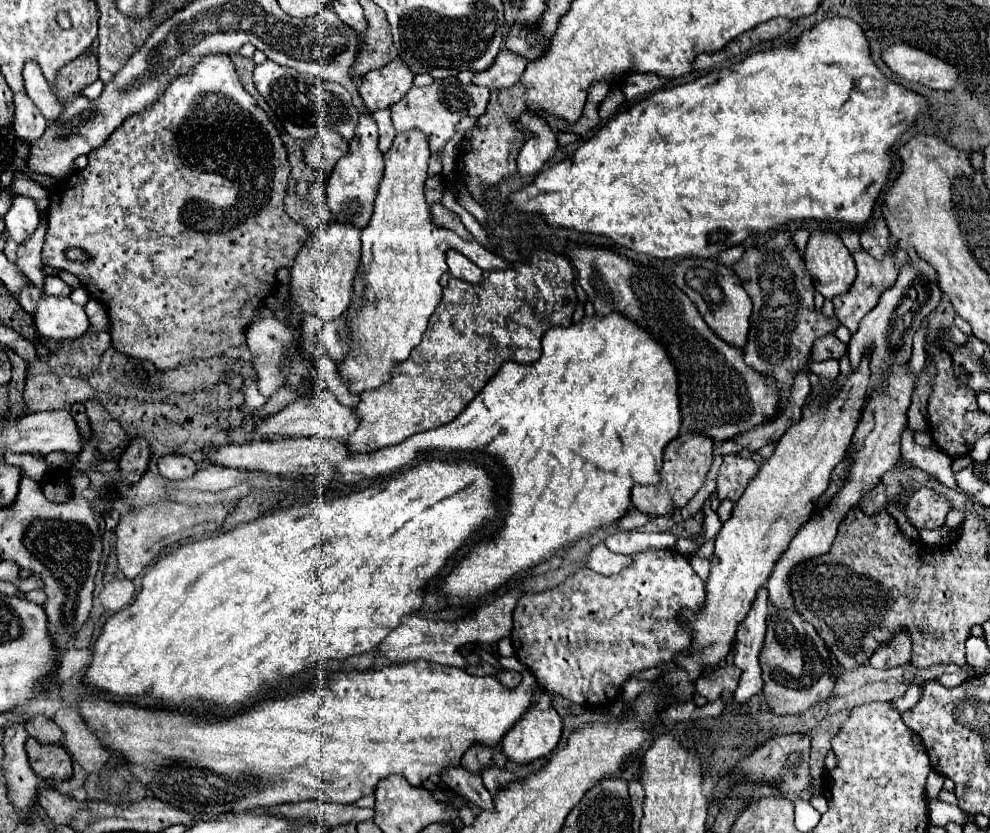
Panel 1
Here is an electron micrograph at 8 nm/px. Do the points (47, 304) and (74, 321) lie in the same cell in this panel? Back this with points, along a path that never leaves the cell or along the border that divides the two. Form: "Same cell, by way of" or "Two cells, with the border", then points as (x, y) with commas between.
Same cell, by way of (70, 323)

